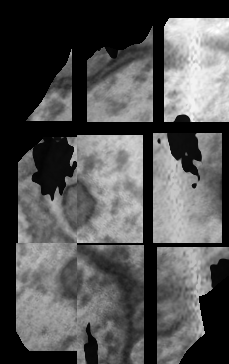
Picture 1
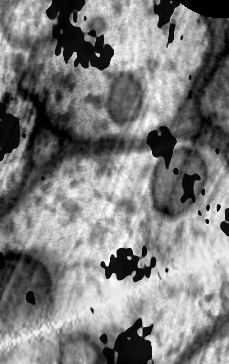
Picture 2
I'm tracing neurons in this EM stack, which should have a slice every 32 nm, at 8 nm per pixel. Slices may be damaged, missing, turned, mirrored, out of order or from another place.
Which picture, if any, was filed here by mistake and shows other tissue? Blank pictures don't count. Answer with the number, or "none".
none

